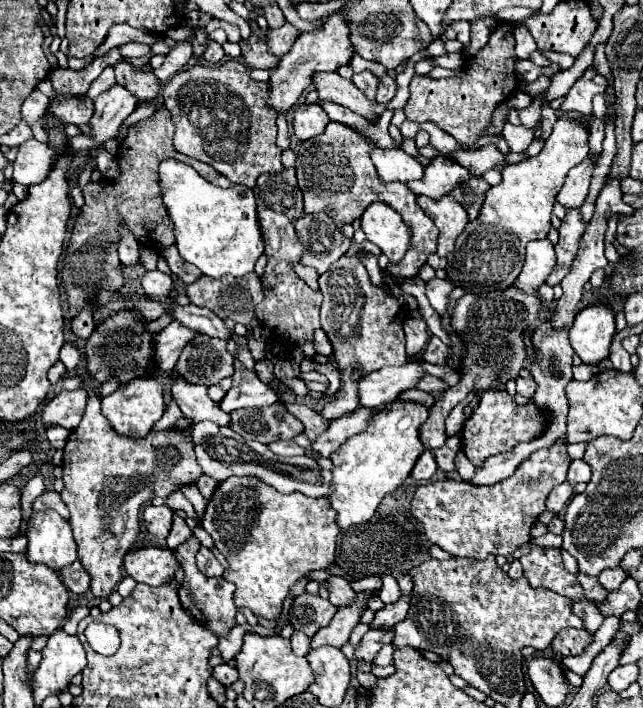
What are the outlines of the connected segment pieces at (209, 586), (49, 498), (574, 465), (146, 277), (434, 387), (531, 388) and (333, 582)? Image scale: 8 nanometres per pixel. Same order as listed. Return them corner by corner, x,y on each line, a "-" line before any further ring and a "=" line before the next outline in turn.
191,538
191,540
187,540
187,544
181,544
175,550
175,558
179,560
179,564
185,570
185,580
179,586
179,600
181,600
181,606
191,614
191,618
195,622
199,622
207,630
211,630
215,636
225,638
229,634
229,630
235,626
235,614
237,614
237,608
233,604
235,584
231,584
223,578
207,578
205,574
201,574
195,564
195,554
199,548
201,548
199,540
=
43,492
35,502
33,502
33,508
43,512
43,510
57,510
65,520
69,520
69,510
65,506
65,502
61,500
61,496
57,492
=
573,460
569,466
567,480
571,482
589,482
591,480
591,468
585,460
=
153,270
153,272
143,274
141,286
143,286
145,296
163,298
173,290
173,280
171,280
171,276
167,276
167,274
159,272
159,270
=
423,376
423,380
421,380
421,384
419,384
419,388
421,390
425,390
425,392
429,392
429,394
433,394
433,396
441,396
441,392
447,388
445,386
445,382
443,380
439,380
439,378
435,378
435,376
=
519,378
517,380
517,392
525,398
531,398
537,390
537,382
533,378
=
329,576
327,578
327,590
329,590
329,600
335,606
343,606
343,604
347,604
347,600
355,598
353,588
341,576

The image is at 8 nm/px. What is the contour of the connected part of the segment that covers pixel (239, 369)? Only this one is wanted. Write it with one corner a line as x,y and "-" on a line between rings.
235,358
233,386
223,398
223,402
219,402
219,406
223,406
225,412
233,412
245,406
269,406
279,402
279,396
281,390
277,392
277,388
261,384
259,378

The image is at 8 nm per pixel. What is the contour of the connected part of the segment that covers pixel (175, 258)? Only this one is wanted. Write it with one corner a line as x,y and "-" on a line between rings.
175,245
161,248
159,253
168,263
171,272
176,274
186,285
192,284
203,275
195,265
185,262
181,258

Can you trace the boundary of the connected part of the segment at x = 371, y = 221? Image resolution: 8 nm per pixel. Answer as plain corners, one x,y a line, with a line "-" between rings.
373,202
361,216
361,228
367,240
377,244
389,262
403,260
411,244
411,228
403,222
401,214
383,202

